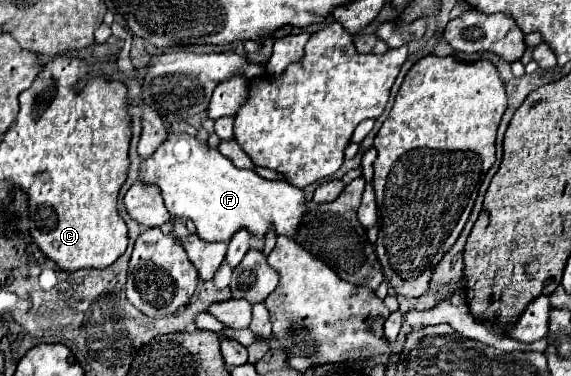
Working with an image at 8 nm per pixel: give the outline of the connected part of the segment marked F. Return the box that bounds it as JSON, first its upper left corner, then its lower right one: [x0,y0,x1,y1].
[142,132,308,242]

